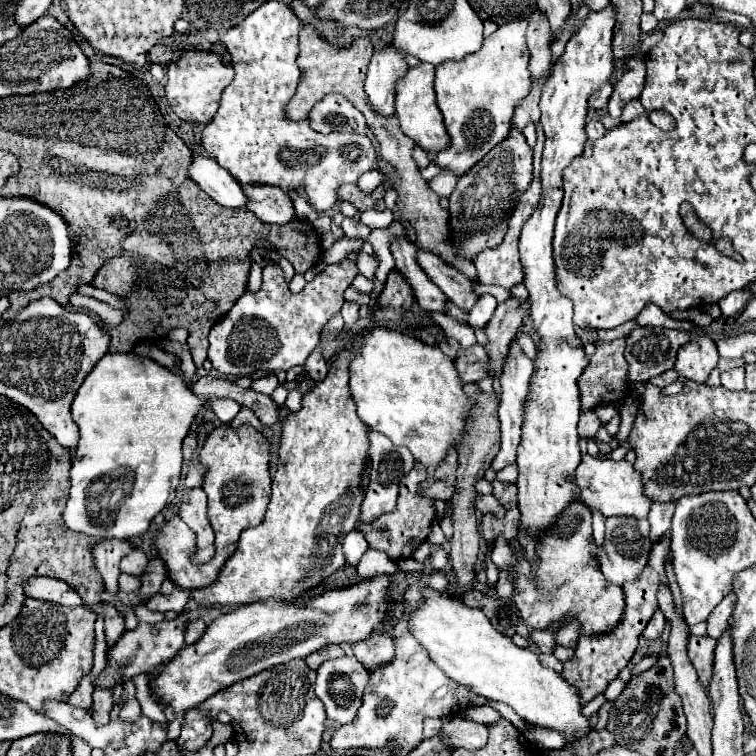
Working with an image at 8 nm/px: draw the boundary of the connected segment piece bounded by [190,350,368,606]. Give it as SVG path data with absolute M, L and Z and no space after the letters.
M354 350L340 352L338 360L330 364L328 376L302 398L302 410L284 418L278 462L272 478L272 494L264 522L242 532L236 552L222 566L216 582L200 588L198 592L190 592L190 598L202 604L224 606L264 602L268 598L286 600L292 604L304 592L318 586L324 578L332 576L346 564L342 540L356 528L356 520L360 516L360 504L364 496L360 490L360 476L368 460L368 426L358 420L356 404L348 390L348 362L352 354Z

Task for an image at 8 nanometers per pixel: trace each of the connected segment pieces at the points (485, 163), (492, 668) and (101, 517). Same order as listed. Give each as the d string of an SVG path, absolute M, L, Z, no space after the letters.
M512 128L502 144L496 144L466 176L456 184L450 196L450 228L454 232L454 242L460 252L474 260L474 256L486 248L496 248L506 234L506 220L518 204L518 196L528 188L532 180L532 148L518 128Z
M424 588L422 598L424 602L408 614L408 630L448 678L488 700L504 702L512 706L520 718L554 728L564 736L574 734L576 740L580 740L590 732L588 718L580 714L578 692L566 684L560 674L544 668L534 652L518 648L508 636L500 634L484 612L468 608L456 596L452 598L450 592L438 592L434 588Z
M106 354L86 376L72 400L72 418L80 428L80 440L70 470L70 496L64 508L64 522L70 530L98 536L130 540L144 534L152 518L166 508L180 482L182 440L192 420L204 406L180 376L150 358L126 354Z

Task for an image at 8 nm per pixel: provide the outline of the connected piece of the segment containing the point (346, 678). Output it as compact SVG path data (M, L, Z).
M342 656L336 660L328 660L318 668L316 678L316 696L322 700L326 716L336 724L348 724L356 718L356 712L362 704L362 694L368 684L368 670L354 658L354 656Z

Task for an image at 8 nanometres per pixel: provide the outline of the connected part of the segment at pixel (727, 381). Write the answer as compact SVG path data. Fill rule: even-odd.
M744 368L726 370L720 374L722 386L728 390L744 390Z

